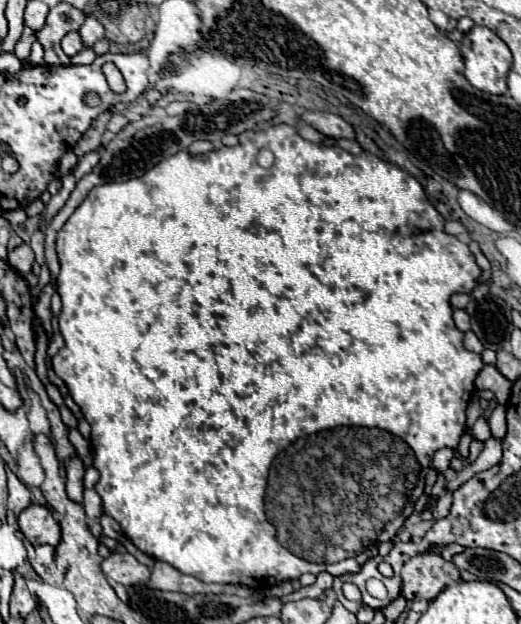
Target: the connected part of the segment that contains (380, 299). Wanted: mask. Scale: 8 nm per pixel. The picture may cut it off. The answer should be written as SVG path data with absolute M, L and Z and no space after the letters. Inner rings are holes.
M274 124L274 126L264 126L264 128L242 132L240 144L234 148L222 146L220 150L212 150L208 154L190 154L186 150L180 150L180 152L164 158L160 164L156 164L148 172L144 172L144 176L140 176L140 178L132 178L126 182L108 182L108 184L100 184L100 186L92 188L90 194L84 198L84 202L76 208L76 212L72 212L72 216L68 218L64 228L60 228L60 232L56 236L56 252L58 252L58 260L60 260L60 274L58 274L56 282L58 282L58 294L62 298L62 312L58 316L58 326L60 326L64 340L66 340L66 346L52 358L52 366L54 366L54 372L68 386L72 400L80 406L84 418L88 420L88 424L92 428L90 444L92 444L92 452L94 452L94 468L100 472L100 480L94 486L94 490L102 498L104 512L120 524L124 534L142 552L154 556L156 560L168 562L170 566L174 566L176 570L180 570L184 574L190 574L202 582L244 584L254 590L268 588L272 584L286 582L286 580L298 580L304 572L312 572L316 576L322 572L328 572L332 576L342 576L348 572L356 574L360 570L360 564L356 562L356 558L350 558L350 556L362 554L370 544L374 544L378 540L378 536L384 530L384 524L394 520L398 514L402 514L406 502L410 500L410 496L420 480L422 470L430 468L430 462L432 462L432 456L436 454L436 450L447 447L455 451L460 444L460 438L462 438L464 426L466 426L466 406L468 406L468 400L476 392L474 380L480 374L480 370L484 368L484 362L482 362L480 354L468 352L464 348L464 344L462 344L464 332L460 332L452 320L450 298L452 298L452 294L458 294L458 292L472 292L478 278L482 276L482 270L476 264L468 246L462 244L456 236L450 236L444 232L444 218L428 202L420 182L414 176L402 172L398 166L392 166L390 162L386 162L370 152L352 156L350 152L342 150L340 146L312 144L312 142L304 140L296 132L296 128L290 124ZM260 148L268 148L274 152L276 160L274 160L272 168L268 168L268 170L260 168L256 162L256 154Z

